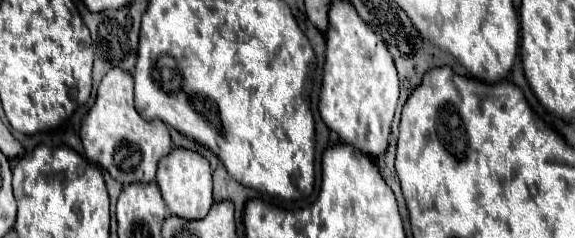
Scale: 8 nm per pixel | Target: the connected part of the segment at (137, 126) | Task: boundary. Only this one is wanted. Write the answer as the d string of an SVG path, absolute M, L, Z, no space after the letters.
M111 68L103 76L99 90L97 90L95 104L91 106L91 110L81 120L81 132L79 134L83 140L87 160L97 164L97 166L103 166L123 186L129 186L133 182L153 182L159 158L163 158L171 152L171 136L169 136L167 126L161 120L147 122L137 114L137 110L133 106L133 76L121 68Z

